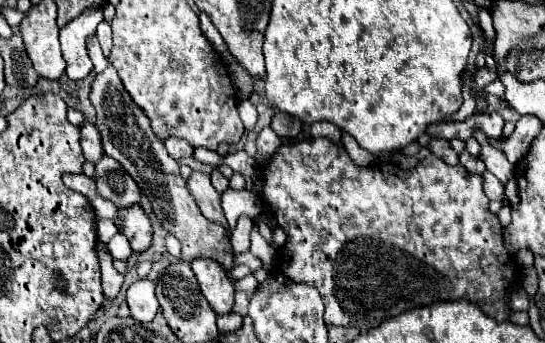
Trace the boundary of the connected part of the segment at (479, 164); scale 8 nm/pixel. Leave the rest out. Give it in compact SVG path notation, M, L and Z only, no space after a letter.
M459 155L459 161L461 161L461 165L465 165L465 169L467 171L471 171L471 173L477 173L477 175L483 175L485 171L487 171L487 167L485 167L485 163L481 161L481 159L475 159L475 157L471 157L471 155Z

